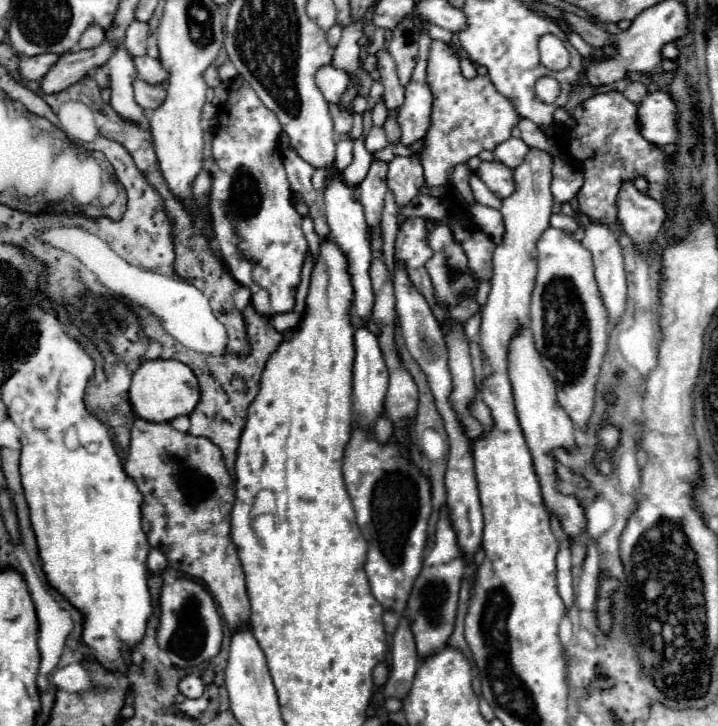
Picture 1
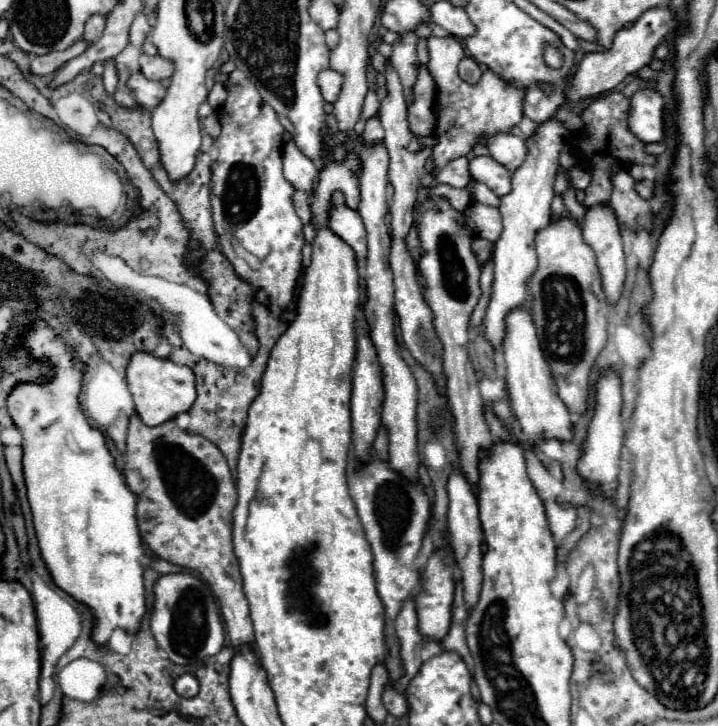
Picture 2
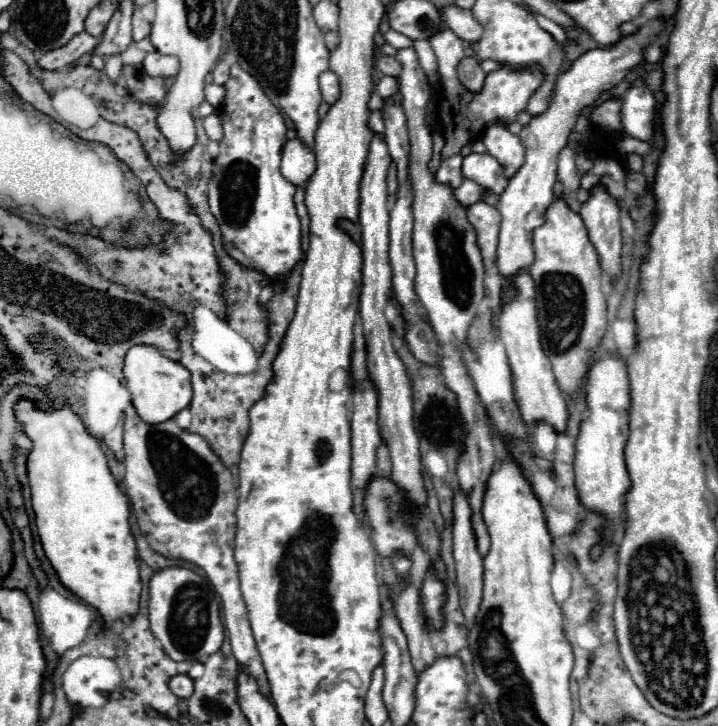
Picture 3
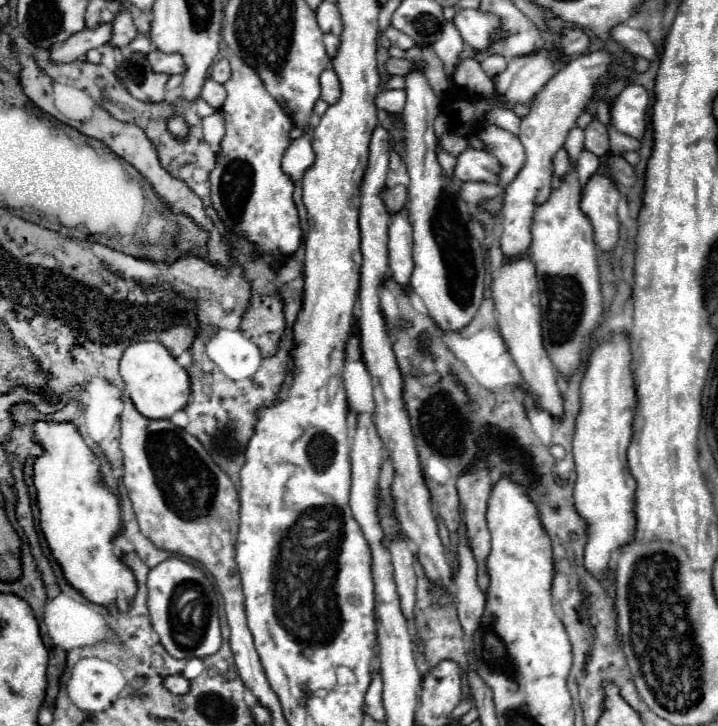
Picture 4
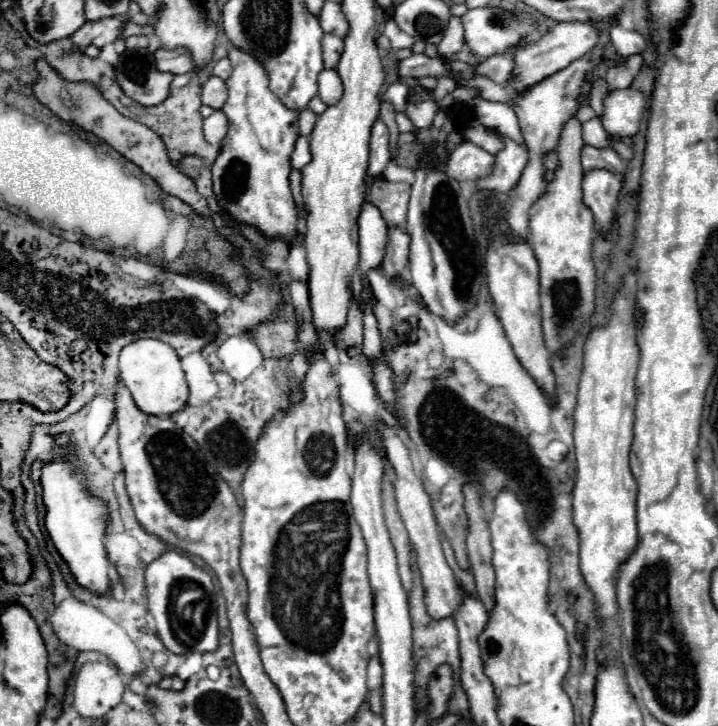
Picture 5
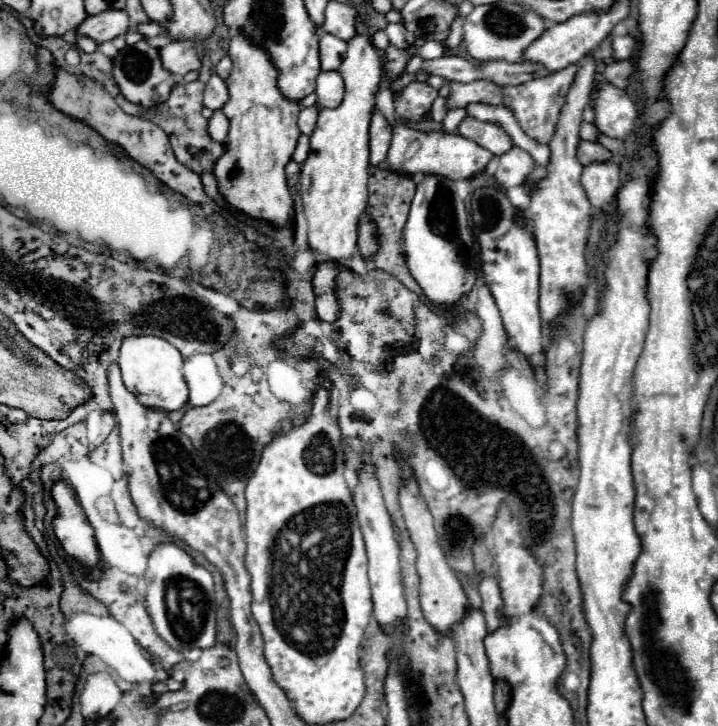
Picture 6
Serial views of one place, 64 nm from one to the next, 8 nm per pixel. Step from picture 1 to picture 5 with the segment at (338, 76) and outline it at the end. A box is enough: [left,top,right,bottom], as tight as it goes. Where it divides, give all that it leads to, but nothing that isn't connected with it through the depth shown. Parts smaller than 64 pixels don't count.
[318,70,342,104]

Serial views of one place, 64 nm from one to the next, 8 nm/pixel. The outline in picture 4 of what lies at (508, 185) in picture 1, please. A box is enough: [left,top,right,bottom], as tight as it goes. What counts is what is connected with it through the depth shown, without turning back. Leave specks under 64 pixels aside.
[454,148,500,184]

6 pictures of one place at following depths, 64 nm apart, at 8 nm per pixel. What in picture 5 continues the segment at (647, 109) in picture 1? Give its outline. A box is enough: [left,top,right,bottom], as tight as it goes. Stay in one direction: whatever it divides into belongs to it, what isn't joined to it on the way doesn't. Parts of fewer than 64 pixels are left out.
[602,90,646,136]

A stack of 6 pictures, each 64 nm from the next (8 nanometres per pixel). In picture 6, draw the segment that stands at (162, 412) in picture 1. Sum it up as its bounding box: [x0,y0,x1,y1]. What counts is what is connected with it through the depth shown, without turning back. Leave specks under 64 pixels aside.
[118,336,188,412]

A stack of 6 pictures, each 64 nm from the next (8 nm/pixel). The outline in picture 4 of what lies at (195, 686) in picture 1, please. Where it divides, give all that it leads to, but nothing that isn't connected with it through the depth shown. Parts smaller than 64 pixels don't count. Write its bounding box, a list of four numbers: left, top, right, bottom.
[164,674,190,694]

